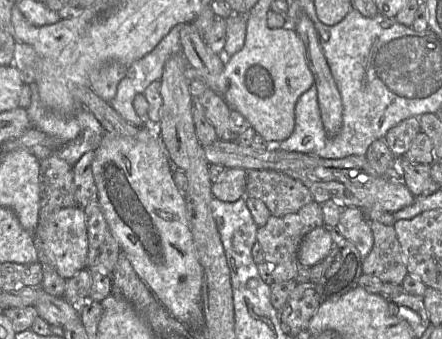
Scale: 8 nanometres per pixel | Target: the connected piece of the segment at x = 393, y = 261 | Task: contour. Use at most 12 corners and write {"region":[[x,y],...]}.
{"region":[[369,225],[363,274],[401,285],[408,271],[395,228]]}

